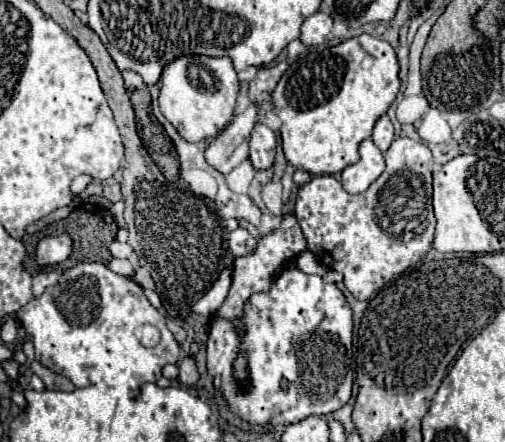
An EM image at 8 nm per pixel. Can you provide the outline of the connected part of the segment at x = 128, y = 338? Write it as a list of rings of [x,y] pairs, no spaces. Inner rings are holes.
[[[83,262],[63,272],[57,286],[47,288],[41,298],[27,302],[17,316],[25,332],[31,334],[37,360],[71,378],[75,386],[103,382],[137,396],[143,384],[161,378],[165,364],[179,360],[179,346],[165,326],[165,316],[151,306],[133,278],[119,276],[101,262]],[[143,324],[153,324],[163,334],[157,346],[147,348],[135,338],[135,328]]]

